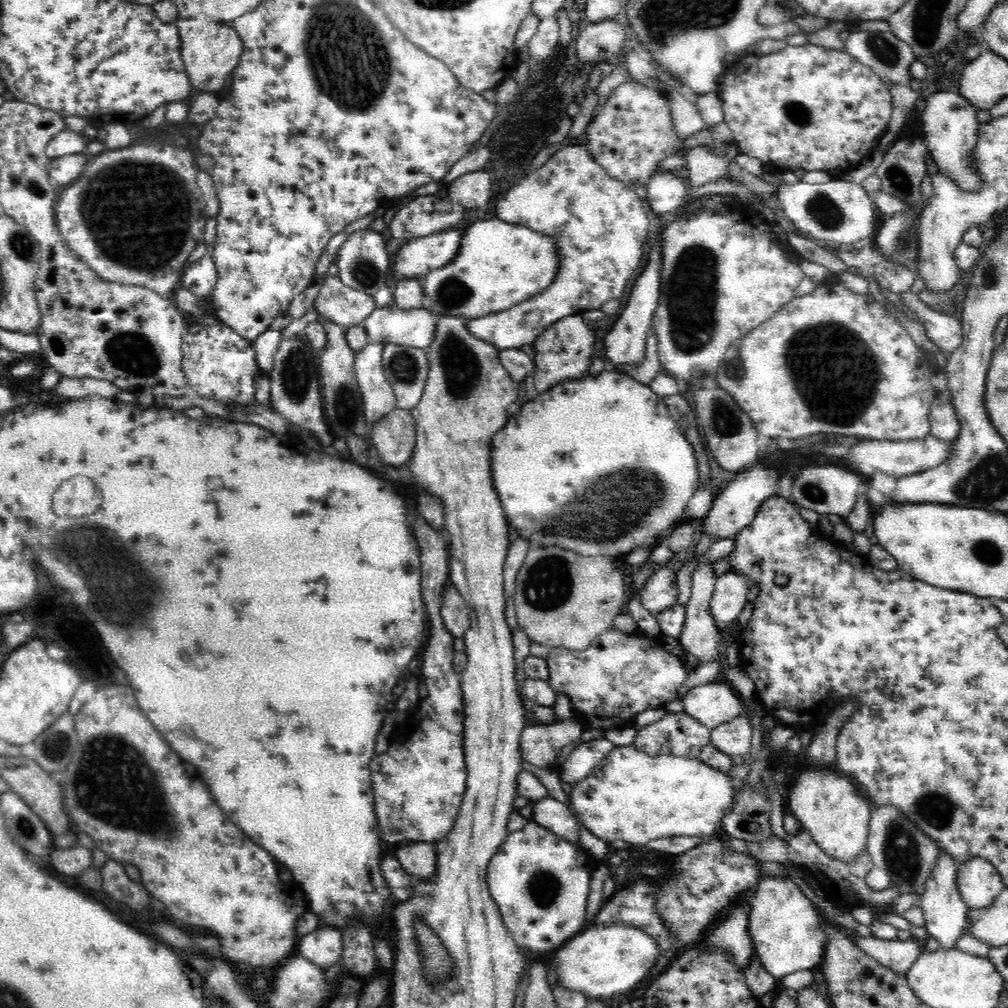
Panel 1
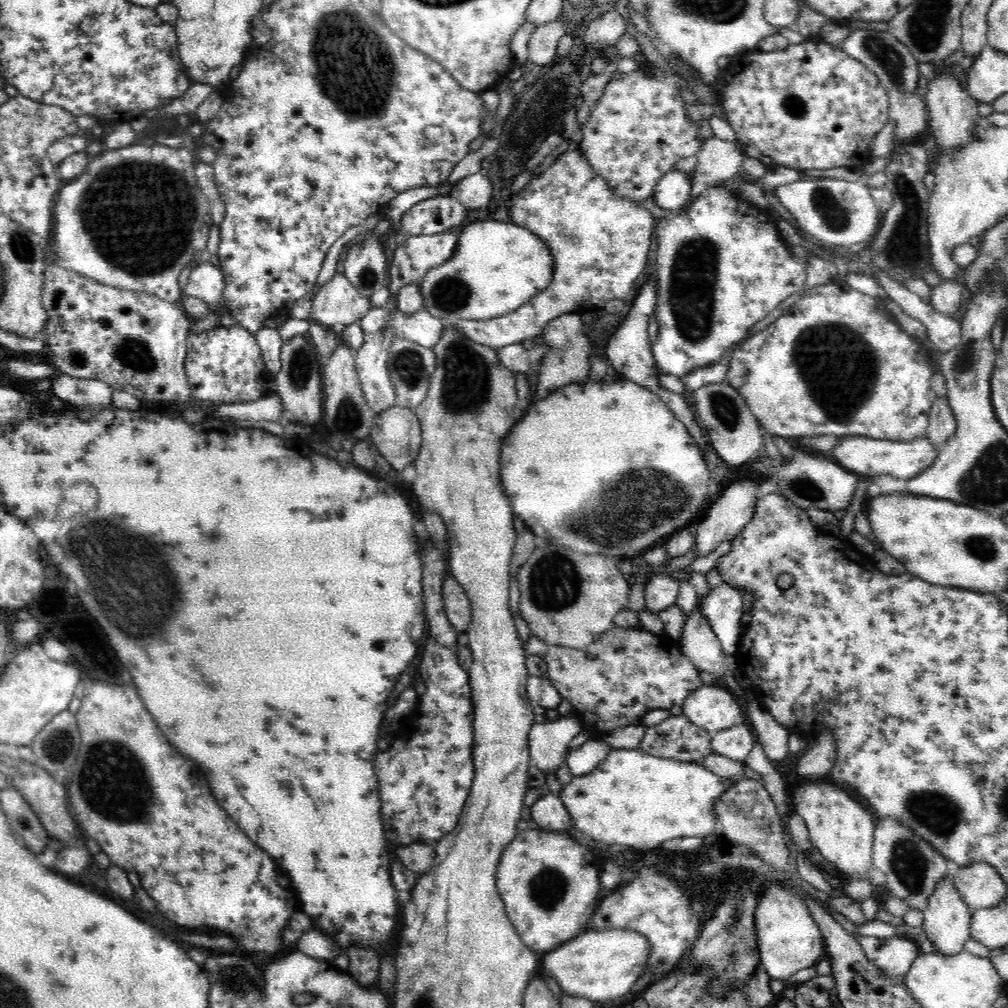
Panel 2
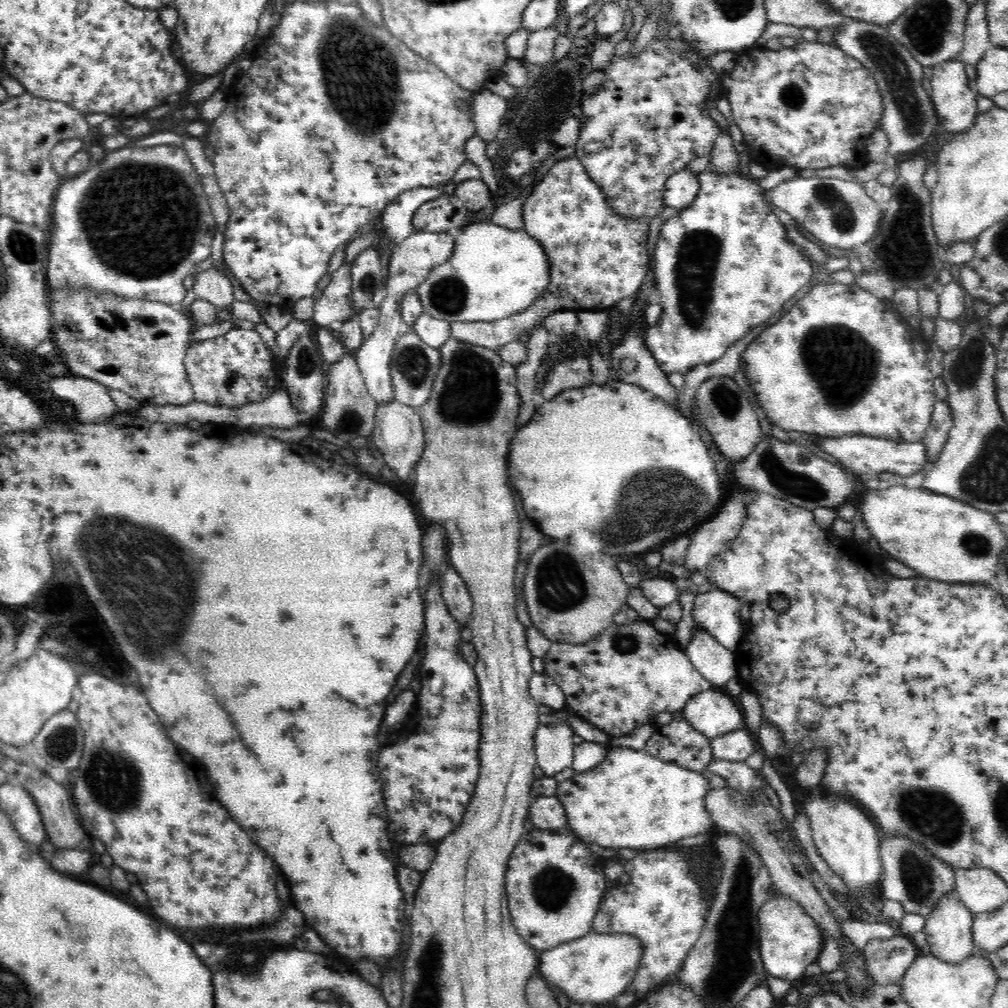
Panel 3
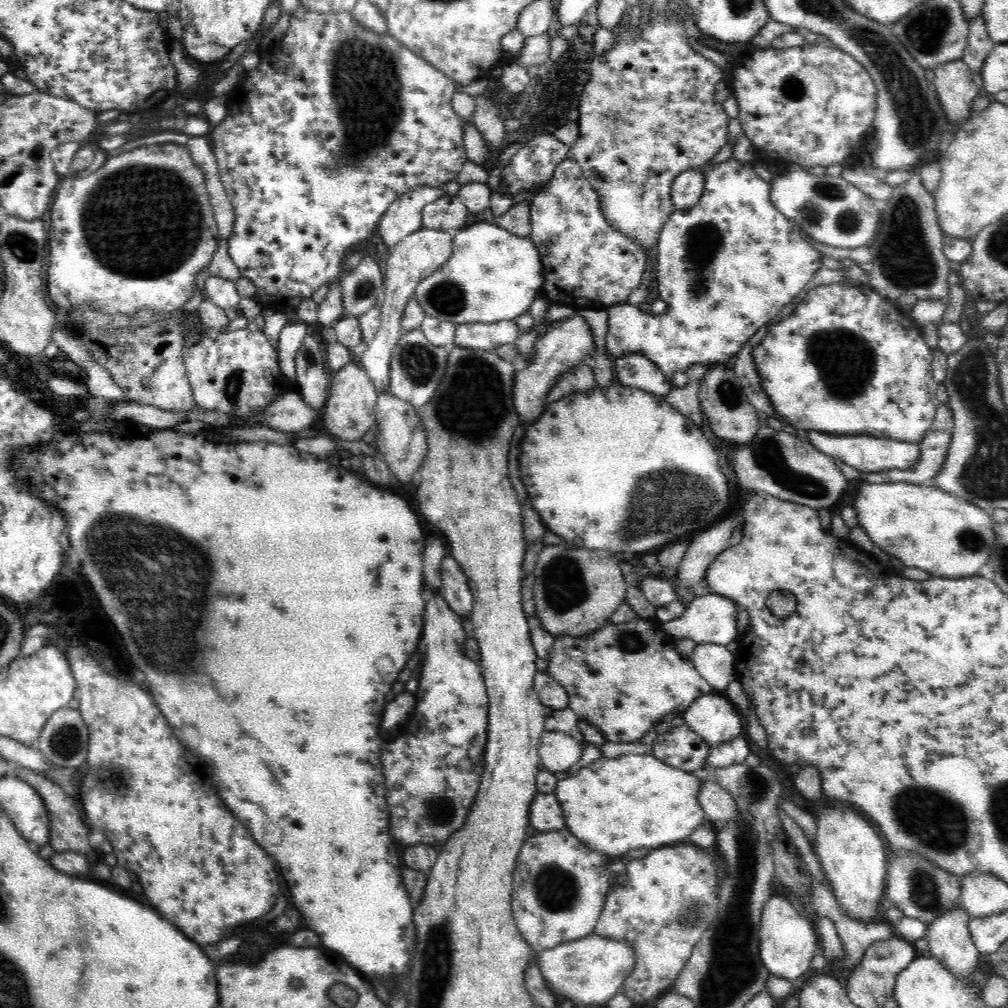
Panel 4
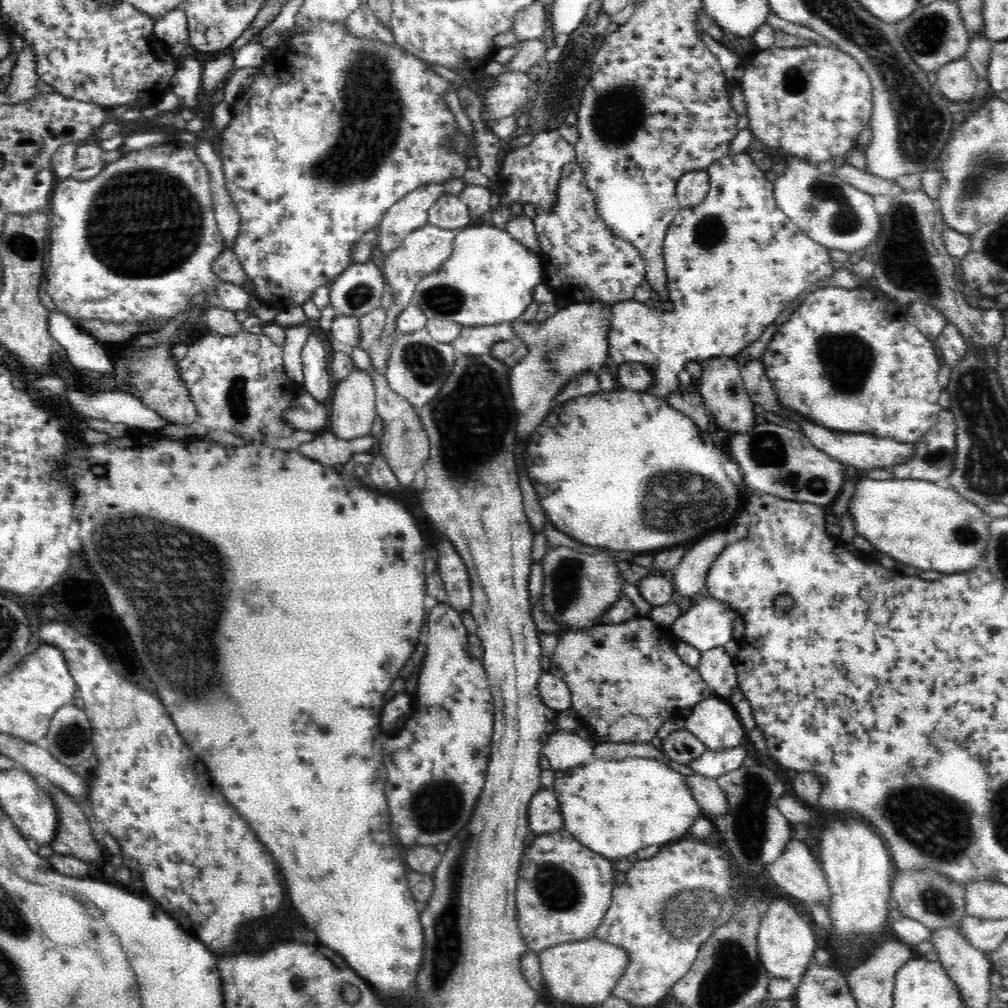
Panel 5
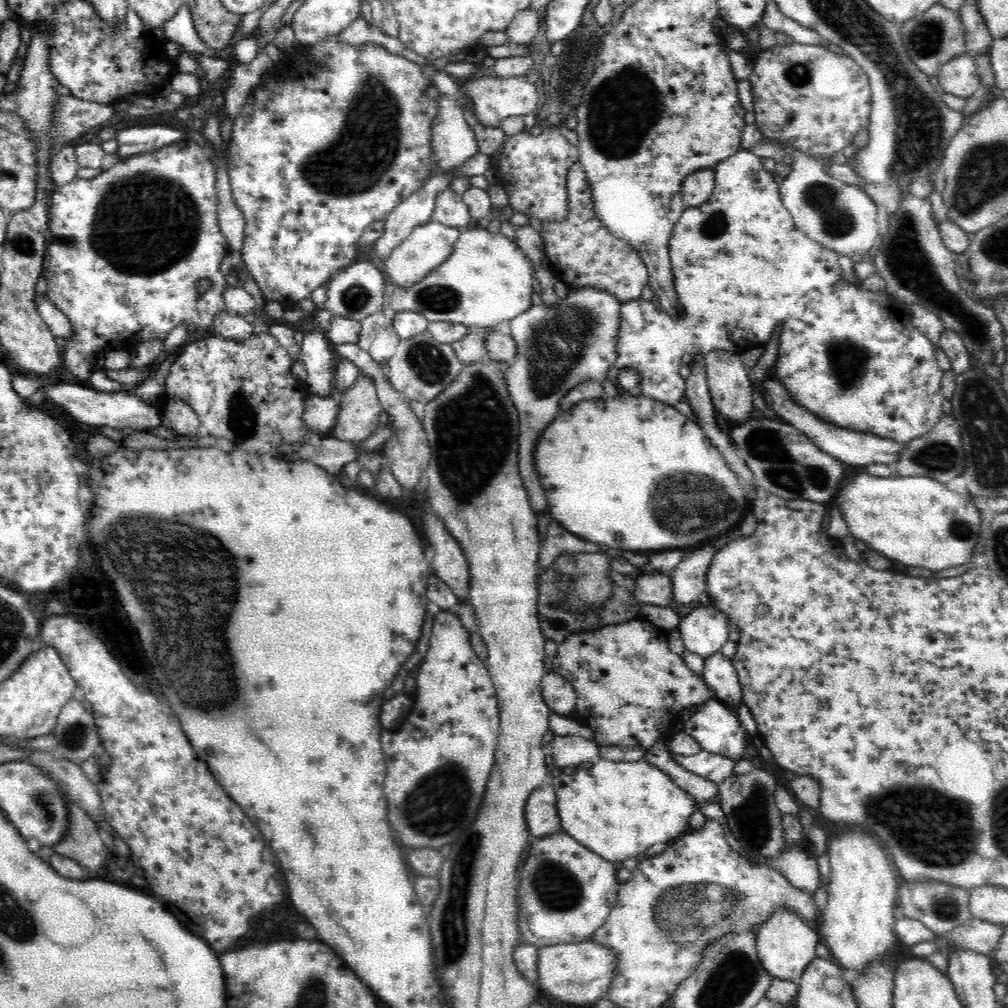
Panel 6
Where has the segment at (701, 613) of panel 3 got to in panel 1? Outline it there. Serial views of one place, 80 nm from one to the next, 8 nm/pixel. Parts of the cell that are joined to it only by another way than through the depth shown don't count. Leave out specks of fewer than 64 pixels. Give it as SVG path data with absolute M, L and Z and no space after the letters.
M730 570L717 578L709 609L719 633L732 628L734 620L738 619L746 606L751 587L748 578Z

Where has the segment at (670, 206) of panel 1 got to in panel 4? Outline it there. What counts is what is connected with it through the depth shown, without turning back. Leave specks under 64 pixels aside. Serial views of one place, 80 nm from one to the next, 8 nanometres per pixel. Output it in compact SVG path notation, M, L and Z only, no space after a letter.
M688 169L678 175L671 184L672 203L677 209L696 206L704 194L704 173L699 169Z

